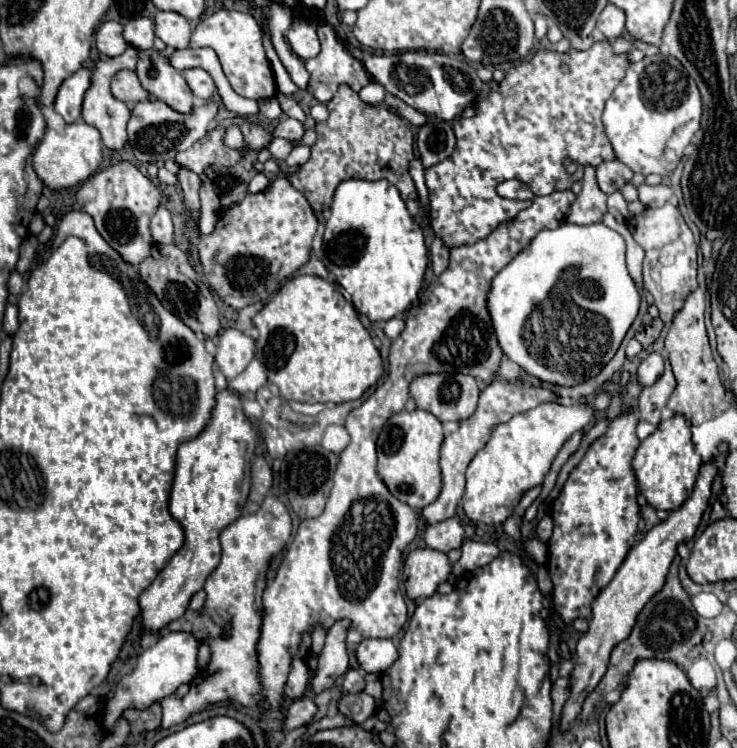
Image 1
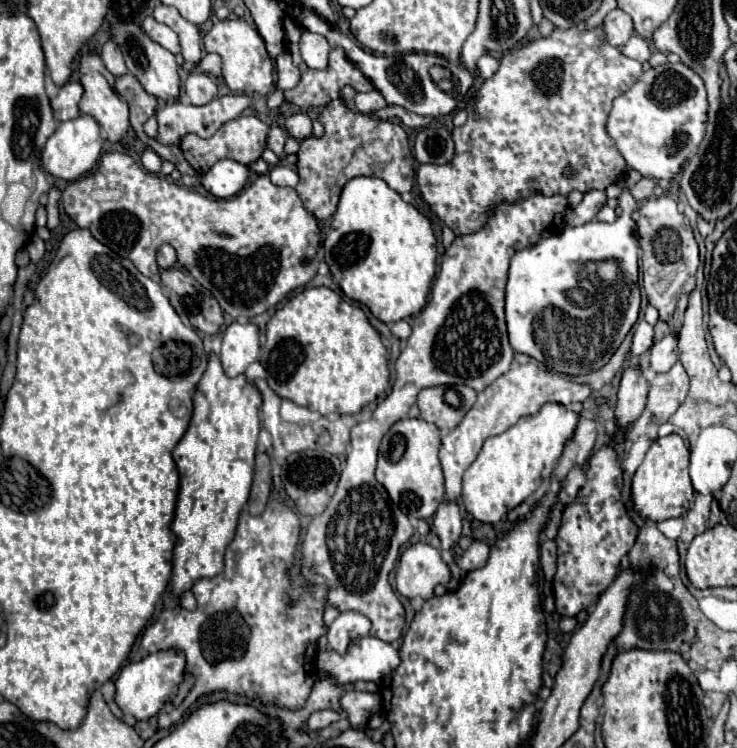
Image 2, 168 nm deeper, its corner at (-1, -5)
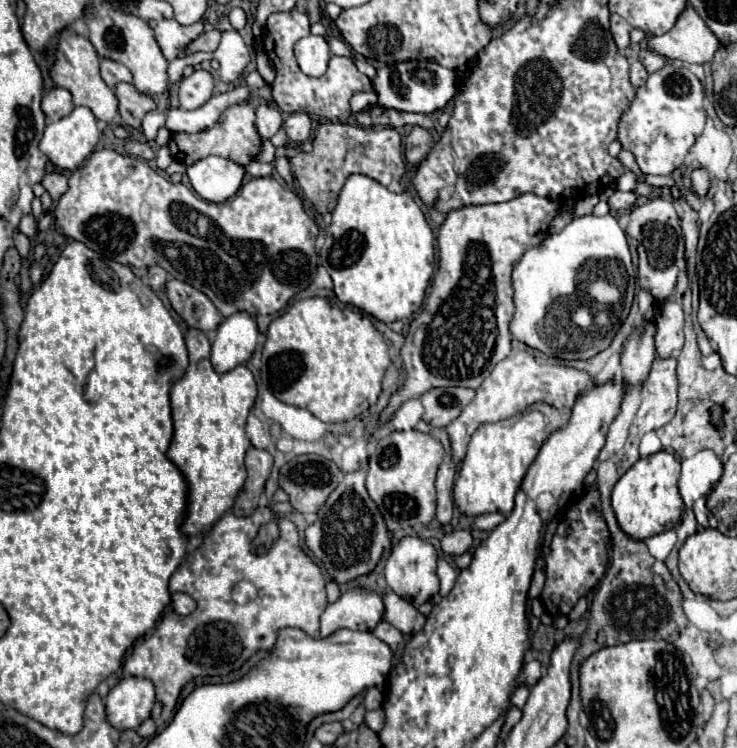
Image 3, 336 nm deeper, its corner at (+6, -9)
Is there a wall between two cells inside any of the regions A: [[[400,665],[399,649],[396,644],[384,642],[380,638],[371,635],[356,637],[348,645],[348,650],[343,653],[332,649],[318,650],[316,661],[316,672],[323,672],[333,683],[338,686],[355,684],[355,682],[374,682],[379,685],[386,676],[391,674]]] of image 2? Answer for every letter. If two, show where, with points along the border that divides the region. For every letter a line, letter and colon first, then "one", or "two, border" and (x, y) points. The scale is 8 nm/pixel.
A: one

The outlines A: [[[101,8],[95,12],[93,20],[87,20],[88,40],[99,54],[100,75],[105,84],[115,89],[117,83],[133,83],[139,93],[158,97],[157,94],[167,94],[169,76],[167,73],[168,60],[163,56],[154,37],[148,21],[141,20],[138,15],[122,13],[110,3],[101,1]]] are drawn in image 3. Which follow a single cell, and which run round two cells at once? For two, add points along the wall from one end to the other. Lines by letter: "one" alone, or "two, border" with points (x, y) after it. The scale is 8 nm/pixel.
A: two, border (100, 58), (105, 57), (122, 63), (130, 73), (132, 82)

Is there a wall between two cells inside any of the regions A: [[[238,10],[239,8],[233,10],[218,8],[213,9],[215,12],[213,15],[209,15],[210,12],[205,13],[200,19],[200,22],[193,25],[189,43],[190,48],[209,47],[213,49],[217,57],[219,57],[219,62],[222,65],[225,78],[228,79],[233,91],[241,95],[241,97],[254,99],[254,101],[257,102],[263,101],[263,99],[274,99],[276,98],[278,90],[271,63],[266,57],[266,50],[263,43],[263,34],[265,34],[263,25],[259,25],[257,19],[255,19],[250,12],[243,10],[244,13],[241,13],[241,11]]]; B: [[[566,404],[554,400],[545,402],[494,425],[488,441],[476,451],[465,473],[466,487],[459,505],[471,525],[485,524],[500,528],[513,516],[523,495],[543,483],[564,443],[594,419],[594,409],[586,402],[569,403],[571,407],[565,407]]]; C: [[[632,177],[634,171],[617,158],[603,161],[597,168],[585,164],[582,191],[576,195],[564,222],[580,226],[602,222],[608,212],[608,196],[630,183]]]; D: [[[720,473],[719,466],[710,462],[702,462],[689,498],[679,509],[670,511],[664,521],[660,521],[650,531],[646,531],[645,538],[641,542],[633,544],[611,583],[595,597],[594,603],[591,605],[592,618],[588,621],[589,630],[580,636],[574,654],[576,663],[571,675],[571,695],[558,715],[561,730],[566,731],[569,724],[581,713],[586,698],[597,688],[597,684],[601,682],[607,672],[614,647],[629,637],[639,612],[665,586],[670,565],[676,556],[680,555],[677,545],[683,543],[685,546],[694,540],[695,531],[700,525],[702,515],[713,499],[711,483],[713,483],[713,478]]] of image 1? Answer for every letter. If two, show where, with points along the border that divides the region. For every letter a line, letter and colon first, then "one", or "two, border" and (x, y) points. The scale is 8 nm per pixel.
A: one
B: one
C: two, border (596, 168), (595, 179), (597, 185), (608, 195)
D: one

